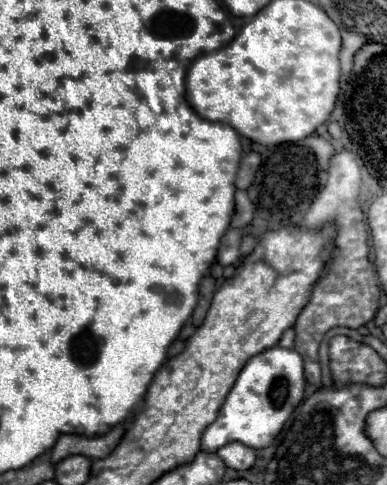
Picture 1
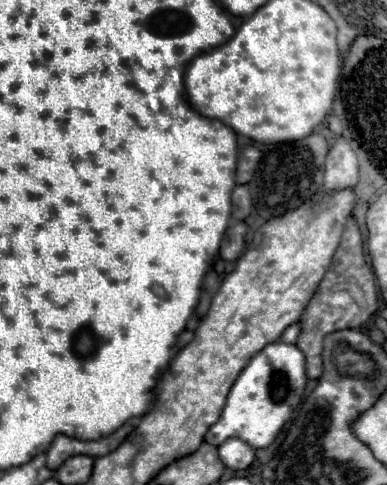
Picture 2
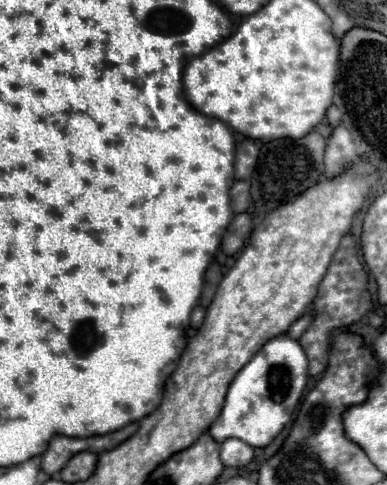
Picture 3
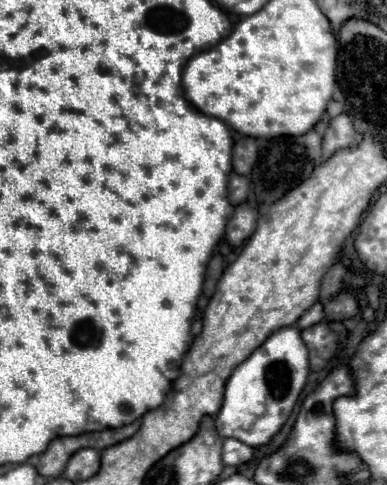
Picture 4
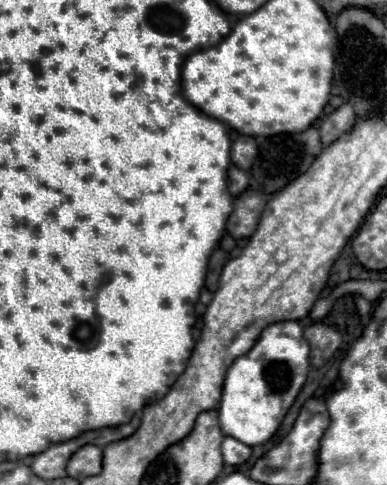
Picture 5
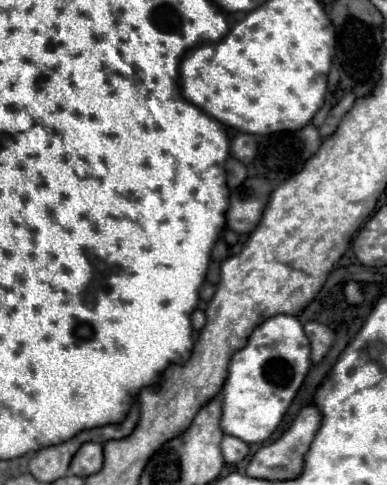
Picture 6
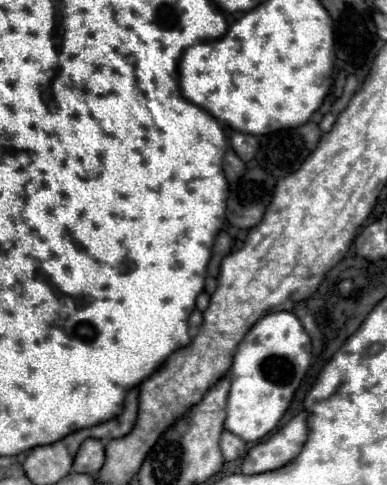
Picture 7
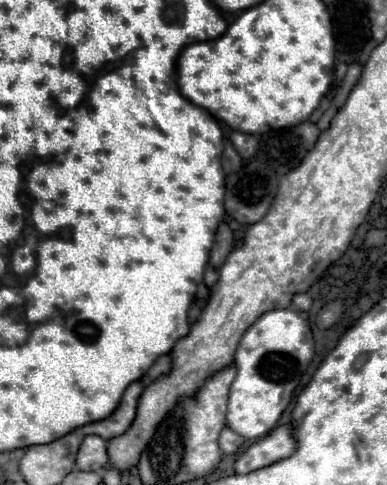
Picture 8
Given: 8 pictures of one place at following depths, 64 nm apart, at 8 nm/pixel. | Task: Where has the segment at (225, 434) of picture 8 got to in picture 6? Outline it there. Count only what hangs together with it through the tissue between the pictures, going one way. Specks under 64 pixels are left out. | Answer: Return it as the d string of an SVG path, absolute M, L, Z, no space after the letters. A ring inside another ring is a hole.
M224 436L222 442L220 442L220 448L222 448L222 454L224 454L224 460L226 464L238 464L240 460L244 460L248 456L248 444L244 444L240 438L236 436Z

